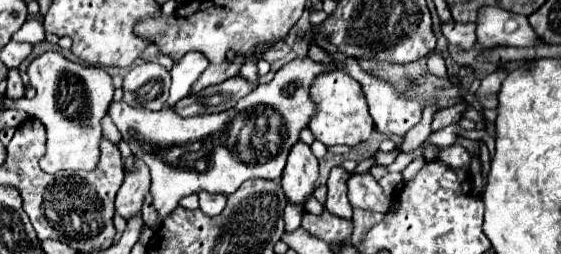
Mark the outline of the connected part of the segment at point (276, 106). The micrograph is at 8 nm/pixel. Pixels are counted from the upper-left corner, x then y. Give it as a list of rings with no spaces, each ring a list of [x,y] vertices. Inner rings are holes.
[[[295,58],[287,62],[269,84],[257,86],[253,92],[243,96],[235,108],[219,114],[197,114],[183,118],[171,108],[153,112],[127,106],[125,102],[111,102],[109,116],[123,134],[123,140],[131,146],[133,154],[151,168],[151,194],[159,214],[157,228],[187,194],[207,190],[211,194],[229,196],[249,178],[279,178],[289,150],[295,142],[299,142],[301,130],[309,126],[311,116],[317,112],[317,106],[313,106],[309,96],[309,86],[317,74],[333,68],[333,64],[313,62],[311,58]],[[239,118],[241,124],[237,132],[237,124],[233,130],[233,122]],[[133,132],[137,134],[135,138]],[[143,142],[159,144],[161,150],[145,152],[141,148]],[[175,146],[183,148],[183,156],[177,164],[165,160],[165,152]]]

